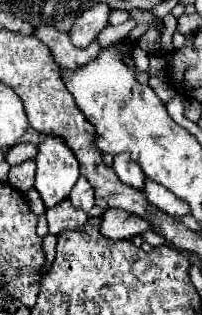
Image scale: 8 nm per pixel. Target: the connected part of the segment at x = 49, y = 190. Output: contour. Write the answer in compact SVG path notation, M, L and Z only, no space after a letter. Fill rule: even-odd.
M45 136L39 144L35 164L35 188L41 194L45 208L51 208L69 196L79 178L79 162L63 138Z

